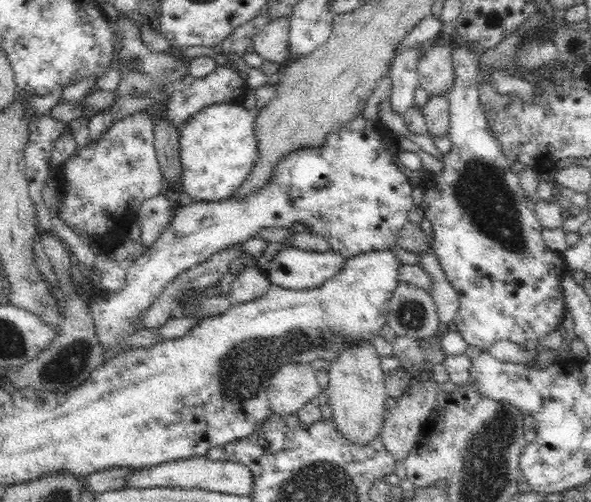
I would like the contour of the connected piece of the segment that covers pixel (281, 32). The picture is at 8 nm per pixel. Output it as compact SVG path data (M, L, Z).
M290 17L272 20L252 36L251 50L259 53L265 61L283 62L291 55L289 32Z

